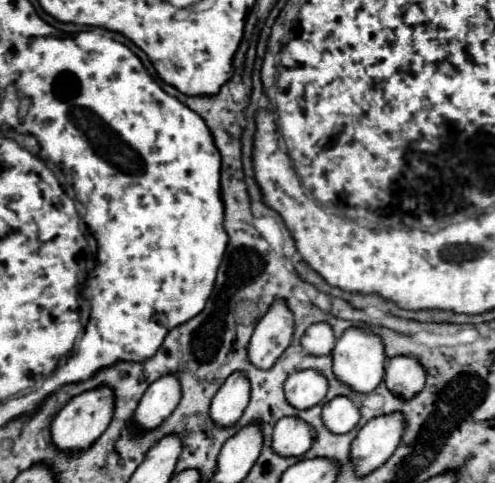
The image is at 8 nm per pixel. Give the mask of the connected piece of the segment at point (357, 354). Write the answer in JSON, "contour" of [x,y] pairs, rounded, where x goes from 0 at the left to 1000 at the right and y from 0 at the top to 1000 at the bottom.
{"contour":[[[705,677],[689,694],[689,702],[681,702],[669,735],[673,735],[673,768],[677,768],[677,776],[693,793],[713,801],[717,810],[745,814],[774,789],[782,735],[778,735],[778,710],[774,710],[774,702],[766,694],[741,689],[737,681],[725,681],[725,677]]]}

